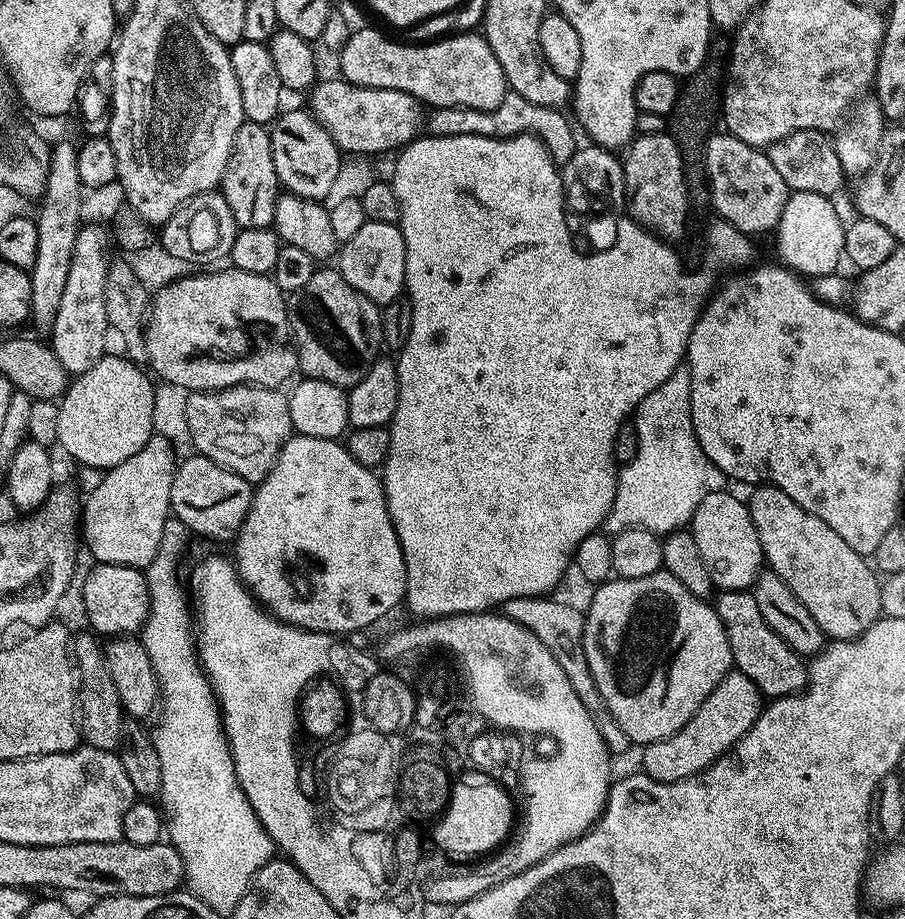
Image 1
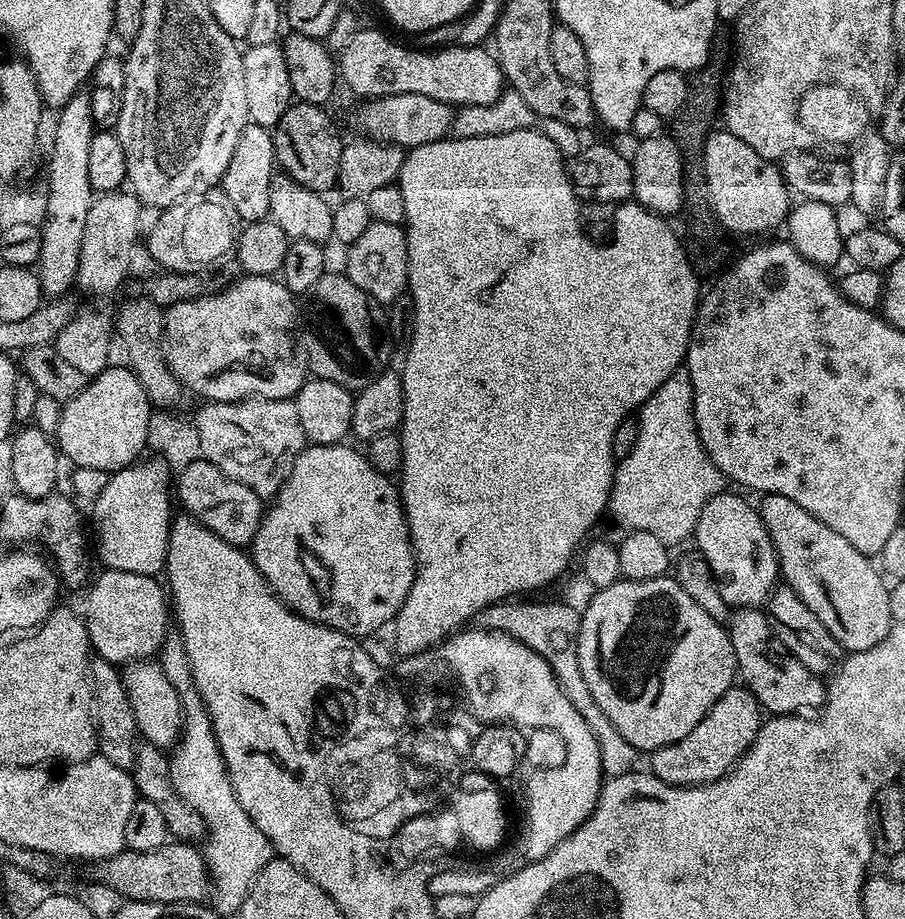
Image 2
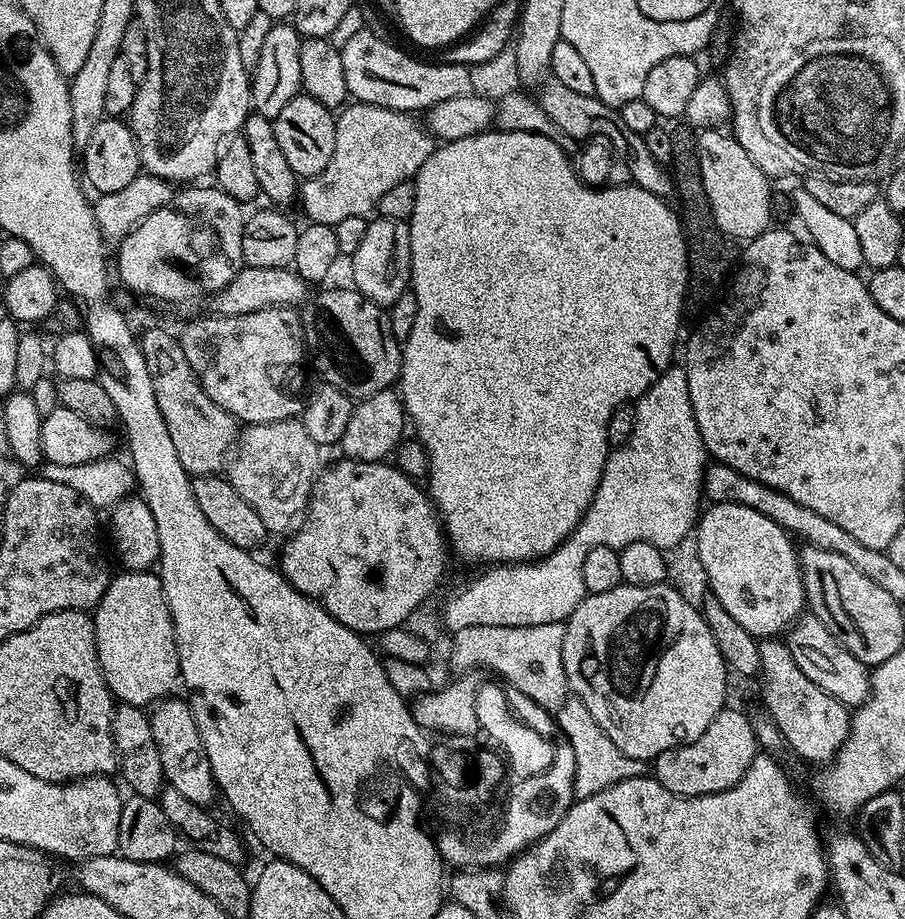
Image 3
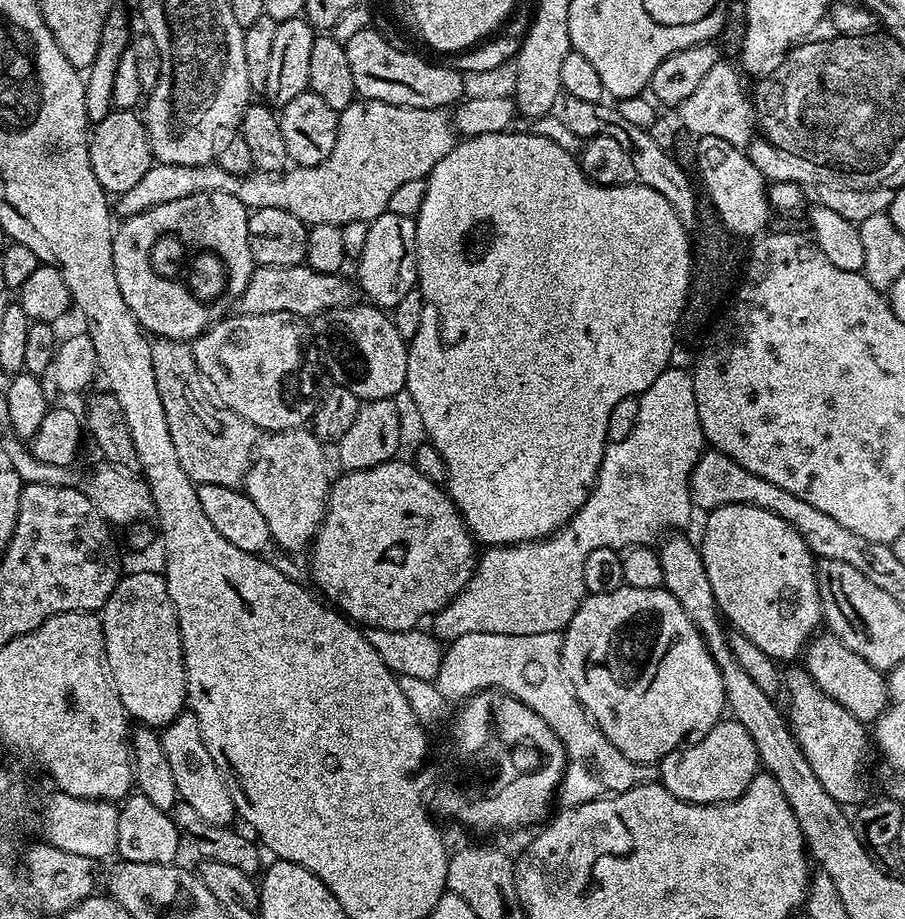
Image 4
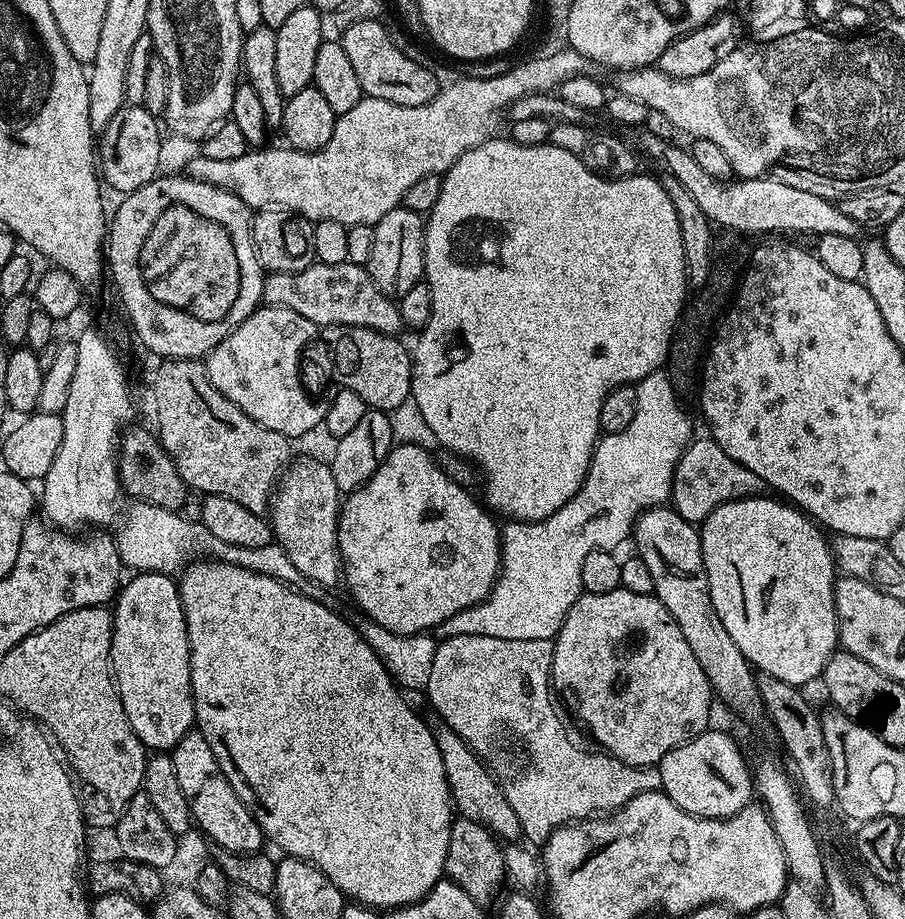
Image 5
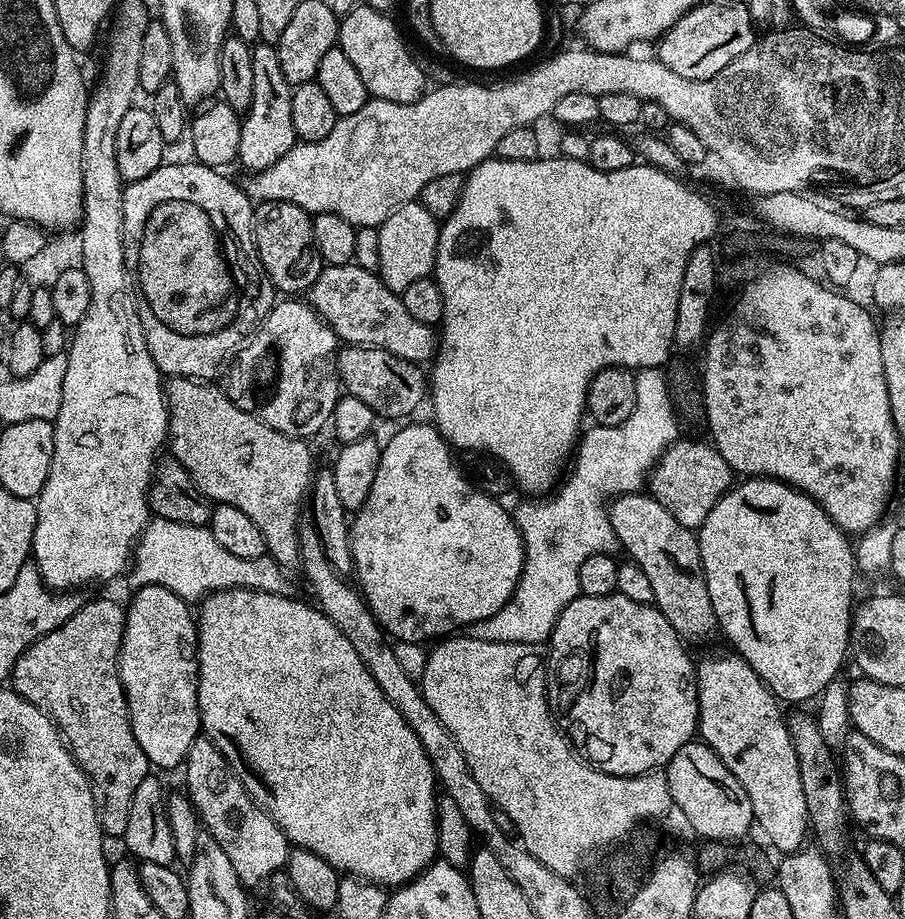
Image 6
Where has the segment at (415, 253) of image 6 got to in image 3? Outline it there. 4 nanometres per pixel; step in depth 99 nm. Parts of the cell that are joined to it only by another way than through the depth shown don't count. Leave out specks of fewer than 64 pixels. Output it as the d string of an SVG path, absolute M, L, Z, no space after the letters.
M373 219L368 225L366 235L358 250L350 258L352 280L356 291L370 298L375 304L393 304L398 294L409 291L412 278L412 259L410 258L410 230L403 220Z

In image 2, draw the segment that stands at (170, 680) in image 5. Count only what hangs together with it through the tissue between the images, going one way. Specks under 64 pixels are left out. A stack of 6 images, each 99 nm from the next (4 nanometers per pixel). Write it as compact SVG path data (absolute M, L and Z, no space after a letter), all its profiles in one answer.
M113 568L101 573L96 581L91 581L88 601L82 607L91 651L113 666L151 661L148 659L164 644L168 620L170 624L170 600L165 585L157 577L146 574L130 574Z

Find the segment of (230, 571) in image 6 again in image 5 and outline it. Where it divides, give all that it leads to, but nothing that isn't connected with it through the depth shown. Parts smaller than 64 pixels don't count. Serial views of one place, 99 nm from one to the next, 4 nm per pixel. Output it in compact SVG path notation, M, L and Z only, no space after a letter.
M133 501L130 506L128 510L125 509L124 522L114 538L122 563L129 569L132 567L135 571L173 575L200 557L220 559L282 581L289 587L296 588L304 596L314 598L320 604L333 603L333 593L318 583L310 582L304 574L299 573L294 567L294 562L290 561L278 543L273 542L258 547L231 546L229 543L222 542L220 538L214 537L214 534L199 520L186 520L182 518L181 513L140 501Z

